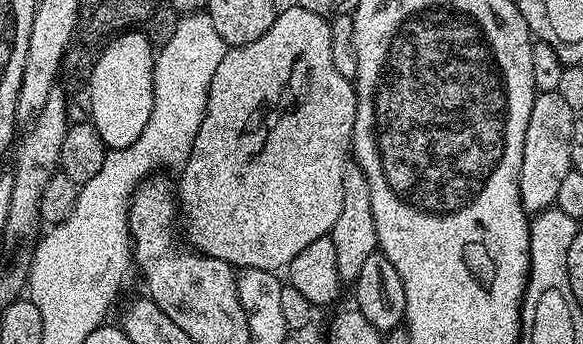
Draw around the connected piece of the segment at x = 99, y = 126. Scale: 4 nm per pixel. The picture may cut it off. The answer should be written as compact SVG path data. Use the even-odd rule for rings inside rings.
M123 31L102 46L91 72L91 114L89 120L108 150L124 149L139 138L153 115L153 71L156 50L143 31Z

